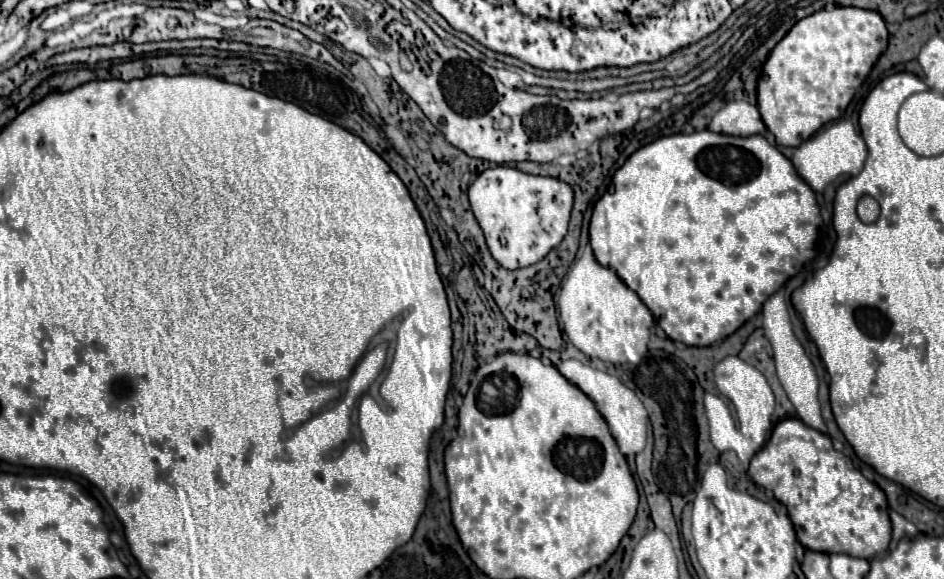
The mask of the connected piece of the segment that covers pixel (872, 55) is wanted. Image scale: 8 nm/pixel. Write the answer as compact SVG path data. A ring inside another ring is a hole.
M835 7L829 11L823 9L795 23L769 53L757 81L757 107L767 131L773 133L775 143L783 147L799 147L825 123L839 119L851 103L855 89L863 83L877 57L885 51L887 39L889 33L883 17L875 11L857 7Z

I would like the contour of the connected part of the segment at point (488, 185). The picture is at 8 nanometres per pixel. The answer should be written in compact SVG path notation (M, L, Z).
M493 167L471 183L469 203L493 259L515 271L541 261L563 241L573 207L573 189L553 177L527 175L513 167Z

